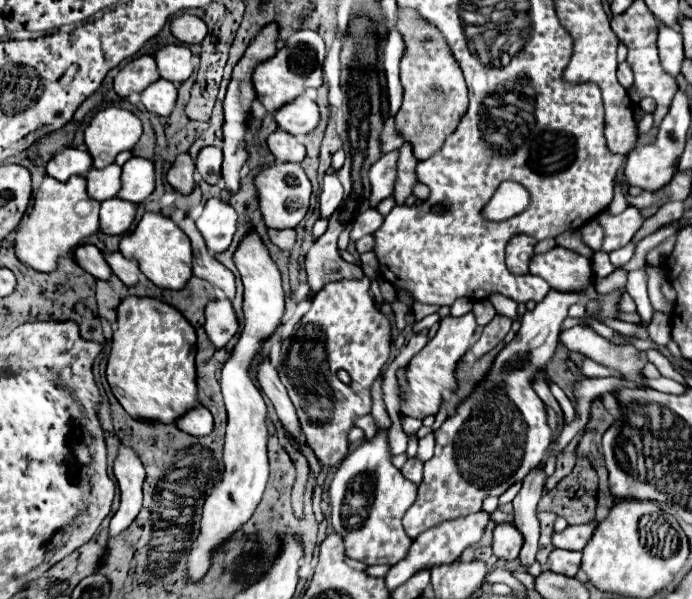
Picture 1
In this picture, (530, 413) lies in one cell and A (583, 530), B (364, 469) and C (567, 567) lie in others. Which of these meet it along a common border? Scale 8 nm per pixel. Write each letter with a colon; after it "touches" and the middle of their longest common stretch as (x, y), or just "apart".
A: apart
B: touches (406, 511)
C: apart

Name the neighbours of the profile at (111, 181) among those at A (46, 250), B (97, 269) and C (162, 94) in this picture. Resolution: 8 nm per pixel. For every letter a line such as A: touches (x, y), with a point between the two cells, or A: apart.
A: touches (88, 193)
B: apart
C: apart

